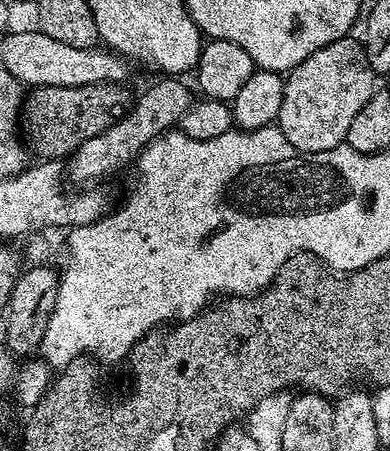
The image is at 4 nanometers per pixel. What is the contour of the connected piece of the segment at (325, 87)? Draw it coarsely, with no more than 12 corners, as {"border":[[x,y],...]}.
{"border":[[361,40],[287,72],[278,126],[296,151],[347,140],[374,90]]}

